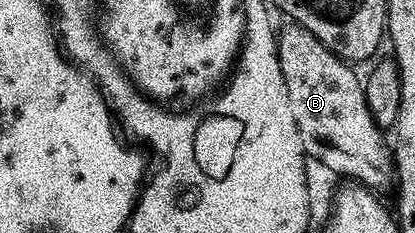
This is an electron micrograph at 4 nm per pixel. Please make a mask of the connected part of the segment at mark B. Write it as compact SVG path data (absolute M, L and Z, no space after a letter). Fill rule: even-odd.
M288 26L276 36L277 60L306 156L310 160L318 159L327 170L349 175L345 177L370 189L376 188L376 183L385 183L388 179L390 182L395 159L366 105L359 75L357 79L349 68L352 66L330 53L310 31Z

